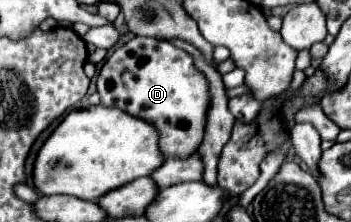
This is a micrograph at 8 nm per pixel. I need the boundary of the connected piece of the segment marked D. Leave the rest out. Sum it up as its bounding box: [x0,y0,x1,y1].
[97,36,211,158]

